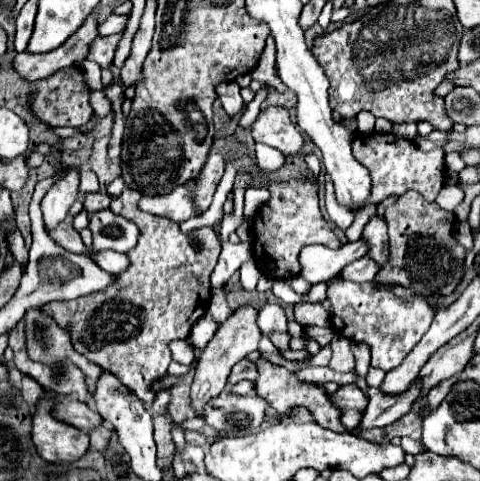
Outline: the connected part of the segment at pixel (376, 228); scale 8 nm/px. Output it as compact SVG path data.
M373 215L369 219L369 223L363 227L361 241L365 241L369 247L367 257L373 259L379 269L383 269L389 263L389 239L387 239L387 225L381 215Z

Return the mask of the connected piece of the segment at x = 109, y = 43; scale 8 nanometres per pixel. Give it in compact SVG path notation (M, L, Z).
M109 35L109 37L97 37L97 41L93 43L91 51L89 51L89 59L99 63L103 69L111 67L113 63L113 55L115 55L115 47L117 41L121 39L121 35Z

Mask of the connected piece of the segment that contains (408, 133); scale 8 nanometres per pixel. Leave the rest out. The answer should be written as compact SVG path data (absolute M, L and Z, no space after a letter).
M395 123L391 133L401 139L415 139L417 135L417 125L415 123Z

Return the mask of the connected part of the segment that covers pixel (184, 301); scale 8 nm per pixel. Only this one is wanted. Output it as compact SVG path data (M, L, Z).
M125 189L111 205L113 213L131 219L141 229L137 247L127 253L131 265L117 275L117 285L73 301L51 301L41 305L39 311L59 327L69 323L77 353L103 369L113 369L129 391L151 403L155 399L153 385L167 373L171 363L169 341L183 339L191 329L191 317L199 319L205 313L209 275L217 265L221 243L215 227L183 233L179 223L169 217L141 211L141 197L135 189Z

